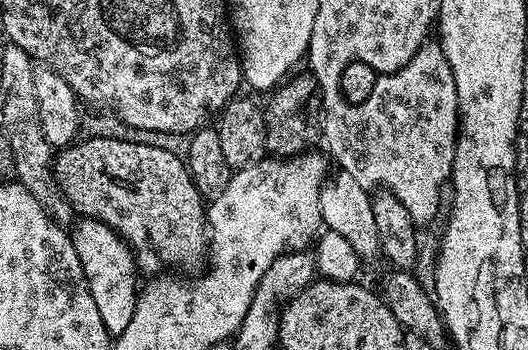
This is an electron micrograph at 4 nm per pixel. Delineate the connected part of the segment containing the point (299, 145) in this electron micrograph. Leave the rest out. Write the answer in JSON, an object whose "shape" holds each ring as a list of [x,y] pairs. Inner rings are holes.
{"shape":[[[309,71],[298,72],[272,90],[265,111],[265,148],[281,159],[312,150],[323,133],[323,110],[317,80]],[[318,136],[318,139],[317,139]]]}

